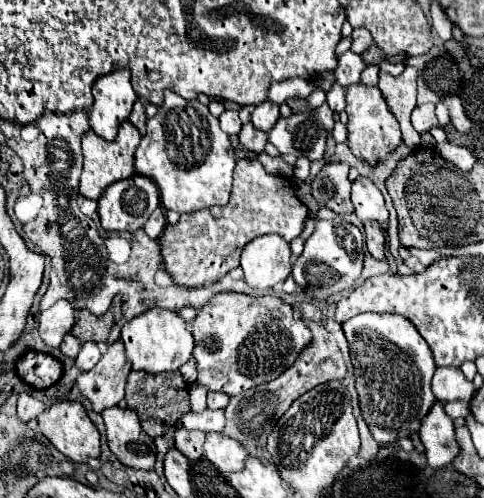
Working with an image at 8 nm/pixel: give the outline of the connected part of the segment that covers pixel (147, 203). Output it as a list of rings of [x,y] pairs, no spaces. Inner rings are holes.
[[[133,174],[127,180],[115,182],[111,184],[99,198],[99,218],[101,218],[101,226],[107,232],[135,232],[139,228],[145,226],[145,220],[151,216],[151,212],[159,206],[159,192],[157,186],[153,186],[153,182],[147,176],[141,174]]]

